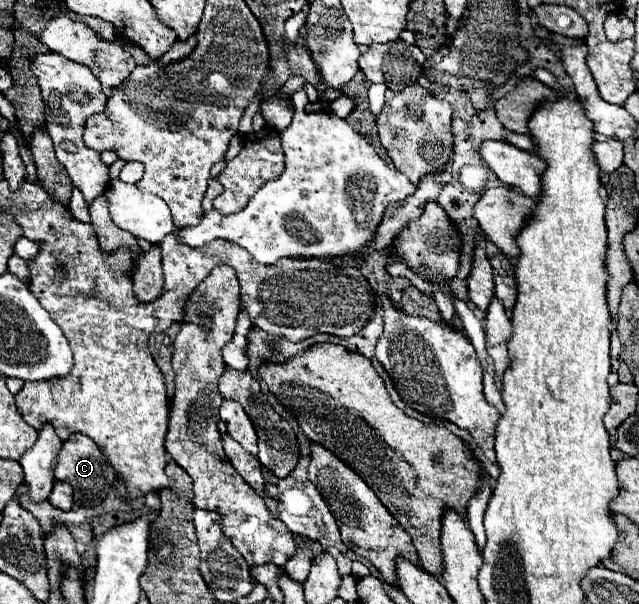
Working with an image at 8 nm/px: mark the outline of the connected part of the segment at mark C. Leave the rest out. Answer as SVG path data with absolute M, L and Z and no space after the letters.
M73 433L71 439L67 439L59 451L57 457L57 467L55 467L55 481L65 481L73 487L73 499L77 505L81 507L99 507L105 497L113 491L117 475L115 471L109 467L105 455L101 455L99 447L85 435L81 433Z

